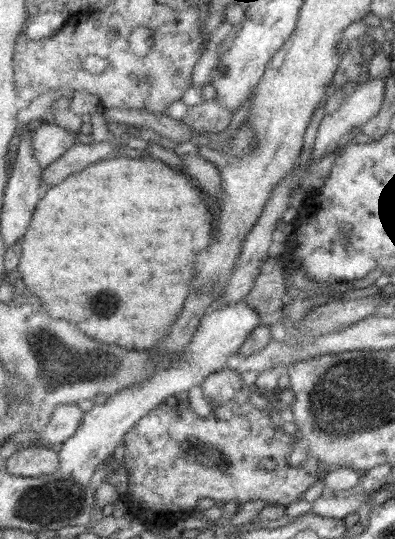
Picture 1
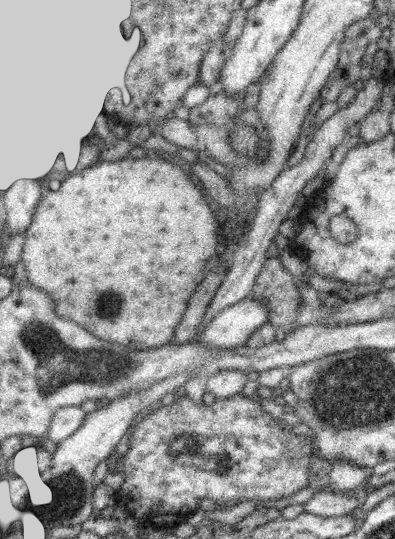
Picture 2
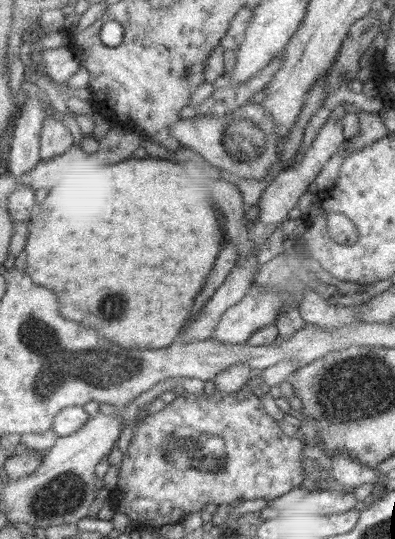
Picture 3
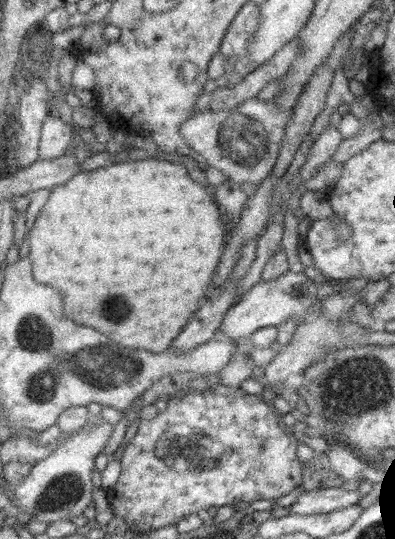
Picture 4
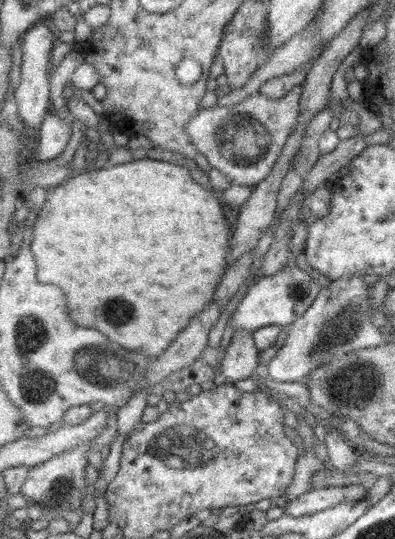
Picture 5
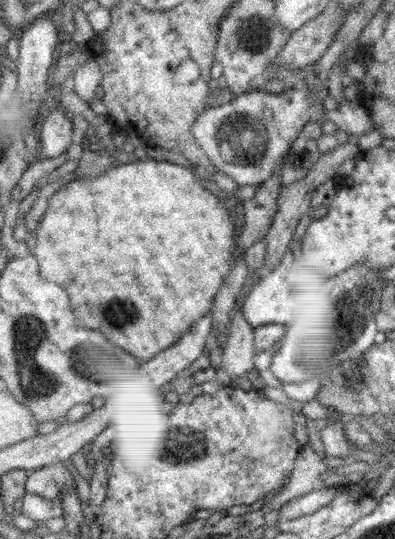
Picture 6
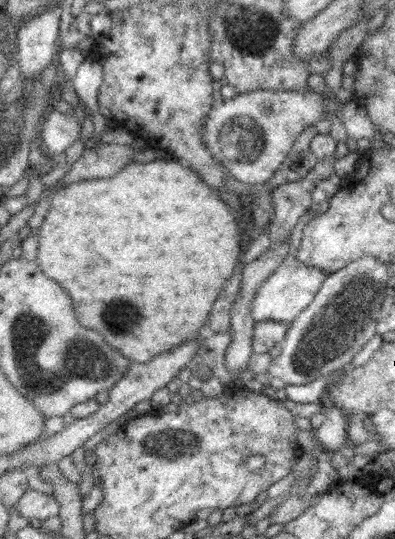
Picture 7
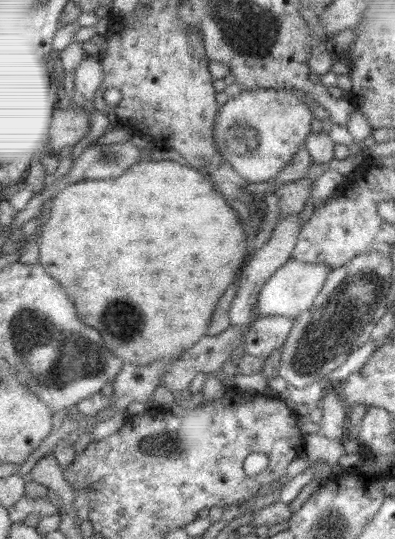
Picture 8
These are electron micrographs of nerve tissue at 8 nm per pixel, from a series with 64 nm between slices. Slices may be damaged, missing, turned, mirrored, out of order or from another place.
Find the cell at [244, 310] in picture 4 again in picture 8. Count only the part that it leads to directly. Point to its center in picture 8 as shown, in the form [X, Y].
[292, 290]

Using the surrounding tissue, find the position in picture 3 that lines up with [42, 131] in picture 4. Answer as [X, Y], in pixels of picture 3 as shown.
[42, 131]

